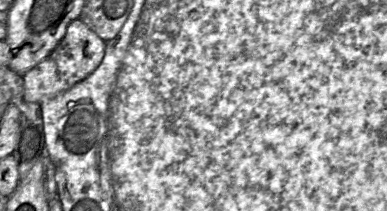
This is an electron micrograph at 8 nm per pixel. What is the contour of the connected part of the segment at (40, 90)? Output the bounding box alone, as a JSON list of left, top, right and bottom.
[23,18,105,104]

